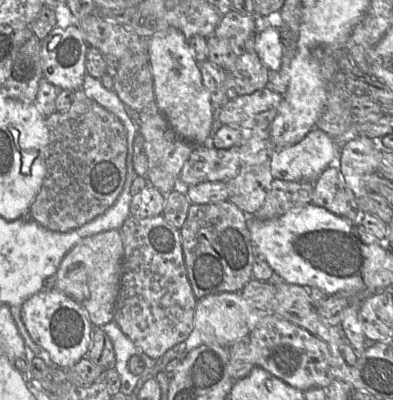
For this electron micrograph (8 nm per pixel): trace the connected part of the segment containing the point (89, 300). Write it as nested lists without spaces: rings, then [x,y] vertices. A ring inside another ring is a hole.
[[[114,229],[80,240],[67,252],[58,267],[55,288],[82,306],[94,327],[103,327],[114,320],[114,307],[122,273],[122,258],[121,233],[119,229]]]

